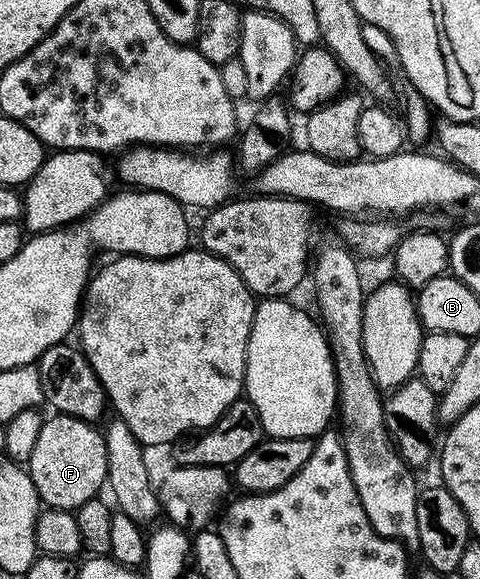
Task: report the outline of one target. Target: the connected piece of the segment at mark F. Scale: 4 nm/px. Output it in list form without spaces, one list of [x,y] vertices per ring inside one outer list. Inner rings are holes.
[[[51,414],[43,422],[40,438],[28,464],[30,480],[39,500],[46,507],[74,511],[84,501],[95,498],[107,482],[108,458],[105,456],[105,437],[93,423],[85,423],[71,415]]]

